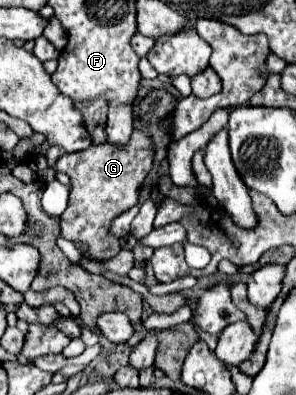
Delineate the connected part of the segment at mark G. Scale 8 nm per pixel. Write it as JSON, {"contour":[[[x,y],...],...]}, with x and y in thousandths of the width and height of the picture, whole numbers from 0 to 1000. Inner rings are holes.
{"contour":[[[453,334],[419,375],[372,365],[304,370],[297,380],[209,390],[182,425],[223,435],[243,456],[230,527],[209,542],[209,597],[223,608],[284,618],[297,633],[277,643],[291,658],[372,658],[405,638],[399,603],[378,592],[372,567],[385,552],[466,516],[466,481],[514,425],[514,354],[486,334]]]}

